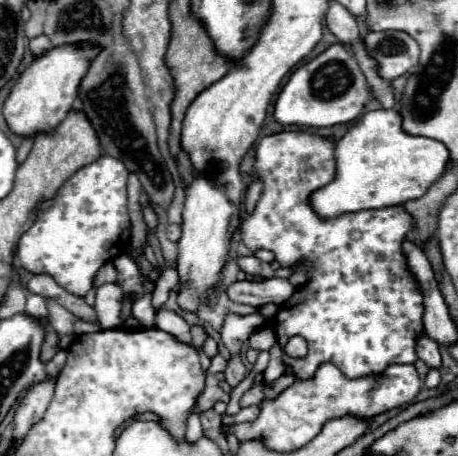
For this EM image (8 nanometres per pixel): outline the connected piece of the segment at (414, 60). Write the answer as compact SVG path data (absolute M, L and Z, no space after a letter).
M369 31L365 45L381 63L381 75L385 79L397 79L419 63L419 47L405 31Z

